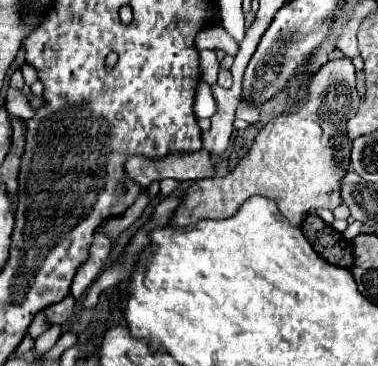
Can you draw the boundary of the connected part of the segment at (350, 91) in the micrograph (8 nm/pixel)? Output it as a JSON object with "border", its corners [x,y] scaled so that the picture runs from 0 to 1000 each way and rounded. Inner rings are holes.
{"border":[[[894,158],[894,164],[862,169],[841,197],[825,202],[825,224],[815,230],[815,257],[810,257],[804,279],[794,279],[794,290],[783,290],[783,301],[762,301],[751,311],[714,322],[693,344],[683,372],[672,377],[661,415],[646,432],[635,432],[635,443],[624,448],[624,459],[608,475],[598,475],[587,486],[550,486],[534,497],[508,497],[497,508],[497,519],[487,525],[487,552],[460,579],[455,612],[503,617],[534,596],[582,601],[582,596],[619,590],[630,579],[630,568],[651,552],[651,541],[677,536],[677,530],[725,546],[735,557],[741,585],[772,617],[794,617],[815,585],[825,585],[847,568],[884,574],[889,563],[905,557],[899,552],[899,497],[910,492],[910,464],[926,459],[926,377],[921,377],[921,361],[910,355],[910,344],[915,344],[915,328],[931,311],[942,311],[947,284],[952,284],[952,262],[942,251],[942,191],[937,191],[931,164]]]}

